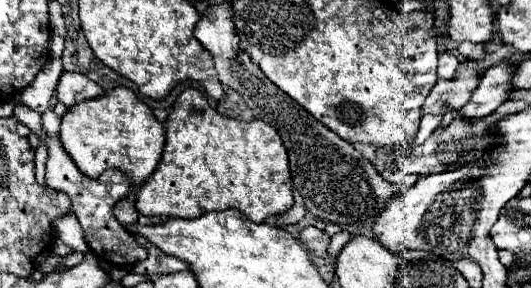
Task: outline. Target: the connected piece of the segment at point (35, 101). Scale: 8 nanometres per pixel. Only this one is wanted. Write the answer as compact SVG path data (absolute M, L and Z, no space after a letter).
M51 58L47 66L43 66L43 70L37 74L35 82L31 82L31 86L17 94L17 102L37 112L45 112L51 106L51 96L53 90L57 88L61 74L63 74L61 58Z

